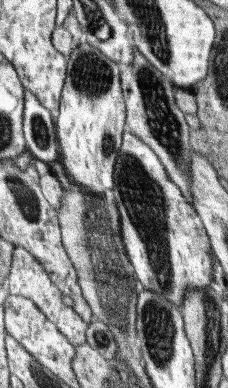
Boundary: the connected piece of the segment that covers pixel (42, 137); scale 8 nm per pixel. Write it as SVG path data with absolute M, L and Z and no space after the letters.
M27 88L24 91L23 134L27 150L33 158L46 163L60 184L64 188L70 188L72 181L68 179L60 159L55 120L36 95Z

